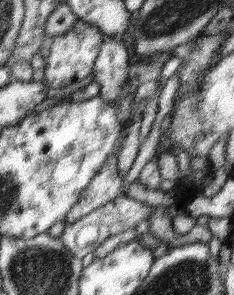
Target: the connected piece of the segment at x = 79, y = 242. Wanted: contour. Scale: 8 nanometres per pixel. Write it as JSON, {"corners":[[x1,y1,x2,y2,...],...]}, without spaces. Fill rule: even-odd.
{"corners":[[119,195,115,200,104,204,76,220,73,224,68,224,60,239,63,241,65,248,68,248,73,256,82,259,86,254,91,254,106,238,121,234,131,228,135,228,142,220,148,220,152,213,152,206,147,205,141,201,134,200,127,195]]}

